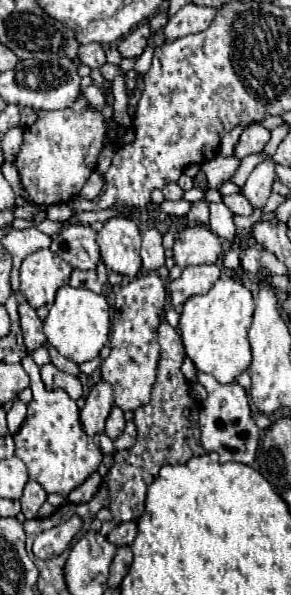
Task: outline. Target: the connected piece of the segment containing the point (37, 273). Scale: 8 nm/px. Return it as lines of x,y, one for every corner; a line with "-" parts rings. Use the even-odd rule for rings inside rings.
49,248
37,250
29,254
19,268
19,290
35,310
41,306
49,306
55,298
57,288
69,282
71,270
73,268
63,258
57,258
57,254
53,254

